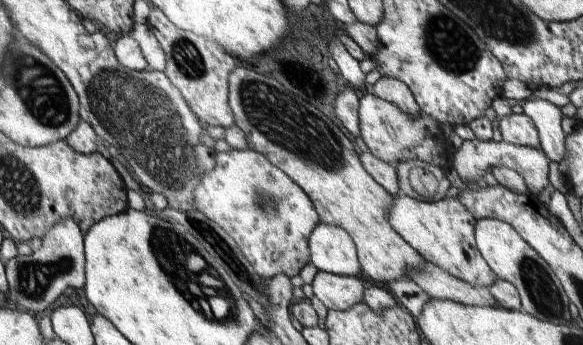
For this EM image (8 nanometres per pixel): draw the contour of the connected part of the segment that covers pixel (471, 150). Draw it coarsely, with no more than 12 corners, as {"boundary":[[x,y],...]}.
{"boundary":[[464,141],[451,164],[463,182],[500,166],[532,194],[556,181],[541,147]]}

